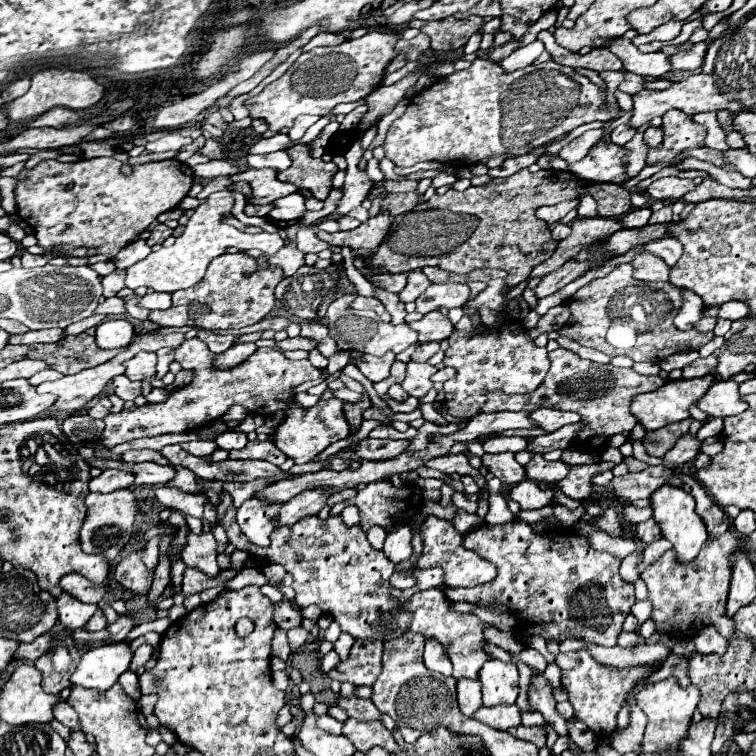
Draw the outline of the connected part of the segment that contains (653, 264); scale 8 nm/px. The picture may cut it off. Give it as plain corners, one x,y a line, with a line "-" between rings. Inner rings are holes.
638,254
632,260
634,266
634,278
642,280
642,282
654,282
654,280
662,280
668,282
668,272
670,266
666,266
660,258
650,256
650,254

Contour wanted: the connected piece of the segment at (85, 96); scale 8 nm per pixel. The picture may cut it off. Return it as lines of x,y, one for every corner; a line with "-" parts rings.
48,68
48,70
40,70
32,76
32,86
30,90
12,100
10,104
4,106
4,112
8,116
10,122
30,122
38,116
42,116
44,112
48,112
54,106
64,106
64,108
74,108
74,110
84,110
94,106
104,94
104,88
86,72
82,70
58,70
58,68

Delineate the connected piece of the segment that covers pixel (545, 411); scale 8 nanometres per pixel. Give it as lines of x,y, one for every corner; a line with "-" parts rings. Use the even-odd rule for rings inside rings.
540,408
540,410
534,410
530,414
530,418
540,428
544,428
546,432
554,432
554,430
566,426
566,424
580,422
580,414
576,414
576,412
564,412
564,410
556,410
556,408

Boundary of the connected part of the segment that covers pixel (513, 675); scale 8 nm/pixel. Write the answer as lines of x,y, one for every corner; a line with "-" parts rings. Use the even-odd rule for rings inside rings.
488,660
478,672
482,682
482,702
484,706
516,704
518,698
518,670
514,664
500,660

